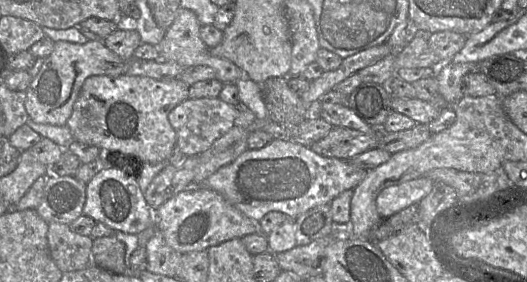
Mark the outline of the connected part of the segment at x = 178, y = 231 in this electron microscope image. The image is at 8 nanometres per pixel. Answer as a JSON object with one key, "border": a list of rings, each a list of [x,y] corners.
{"border":[[[204,186],[188,187],[153,213],[157,231],[172,249],[181,254],[207,250],[233,238],[261,232],[258,221],[247,217],[221,194]]]}

